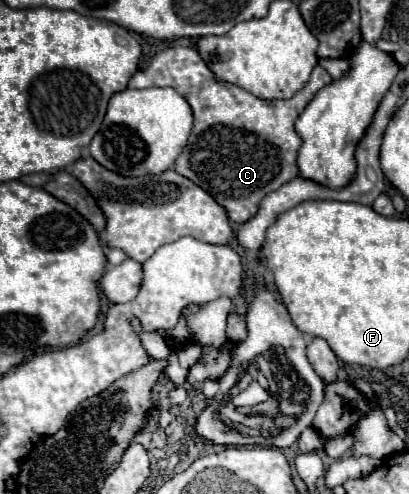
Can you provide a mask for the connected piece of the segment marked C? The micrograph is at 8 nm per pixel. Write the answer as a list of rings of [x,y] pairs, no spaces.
[[[170,46],[158,52],[146,70],[138,70],[128,86],[172,86],[186,98],[194,112],[194,128],[174,170],[206,190],[226,210],[230,222],[242,224],[256,214],[256,206],[264,194],[278,190],[288,178],[296,178],[296,156],[302,140],[294,132],[294,122],[316,92],[328,82],[332,82],[330,74],[322,66],[316,66],[306,86],[292,98],[262,100],[234,84],[216,80],[194,48]]]

